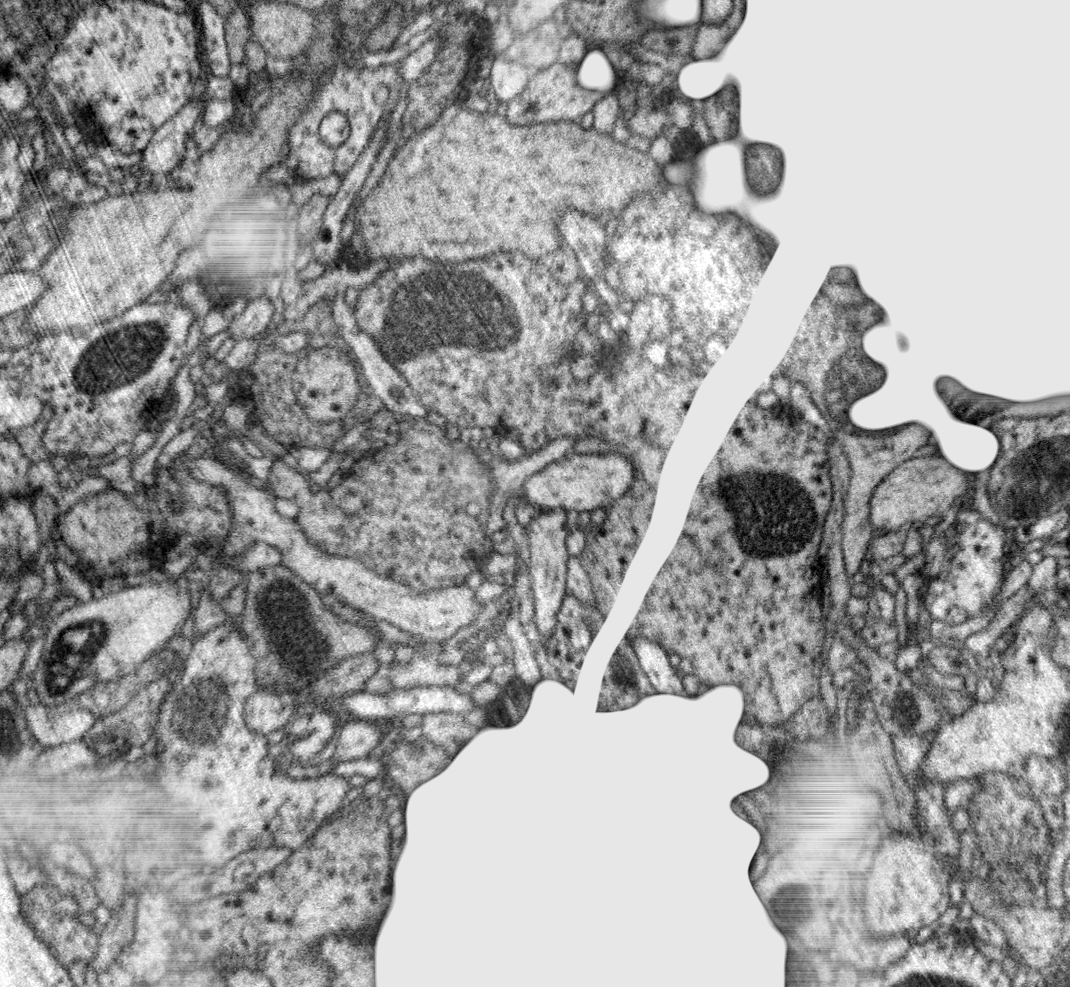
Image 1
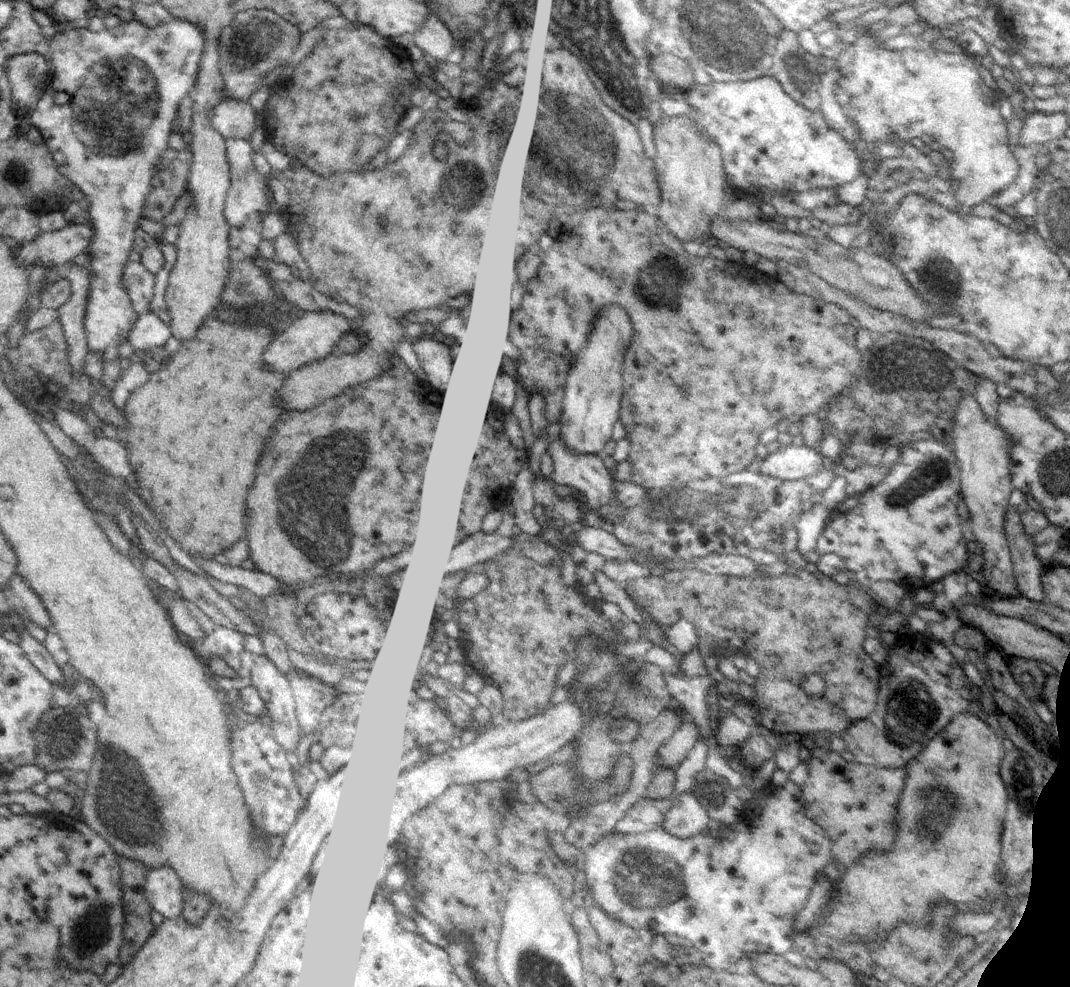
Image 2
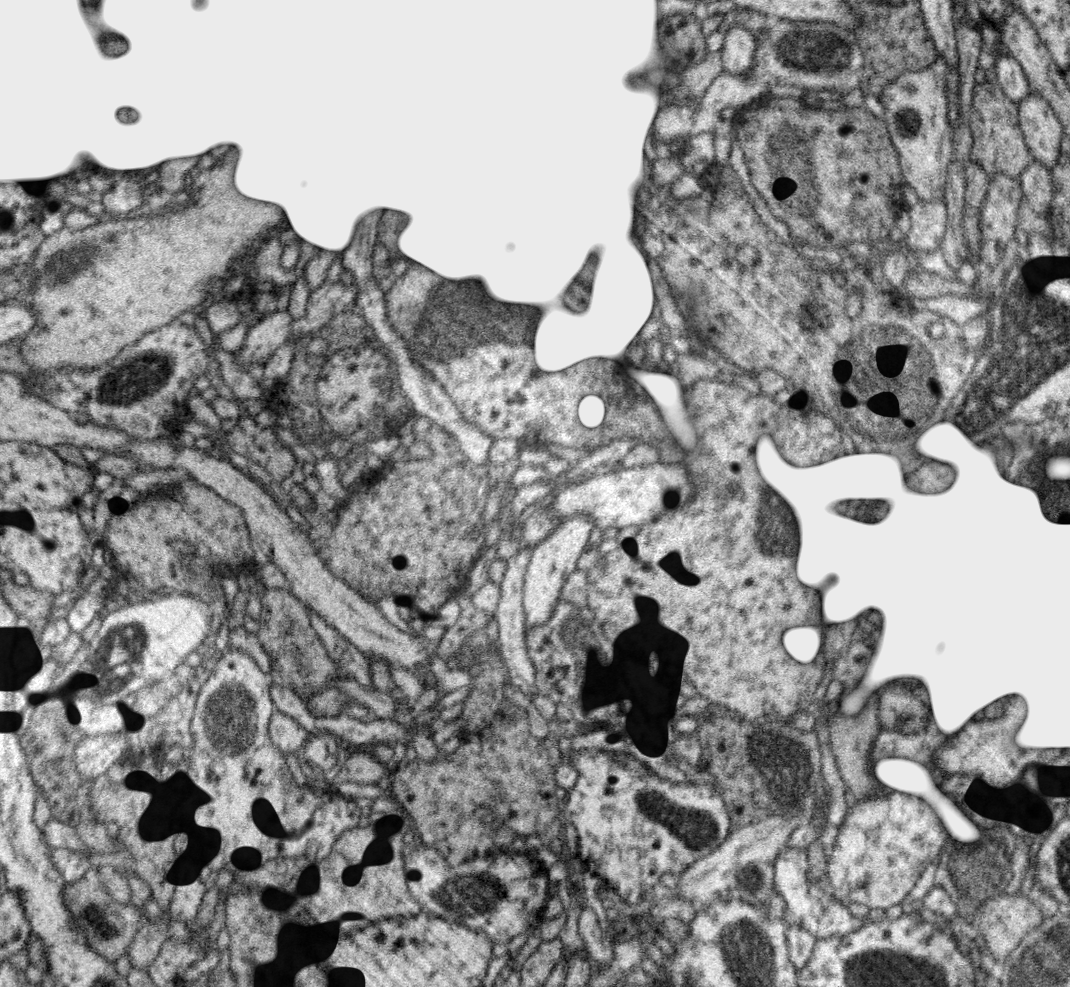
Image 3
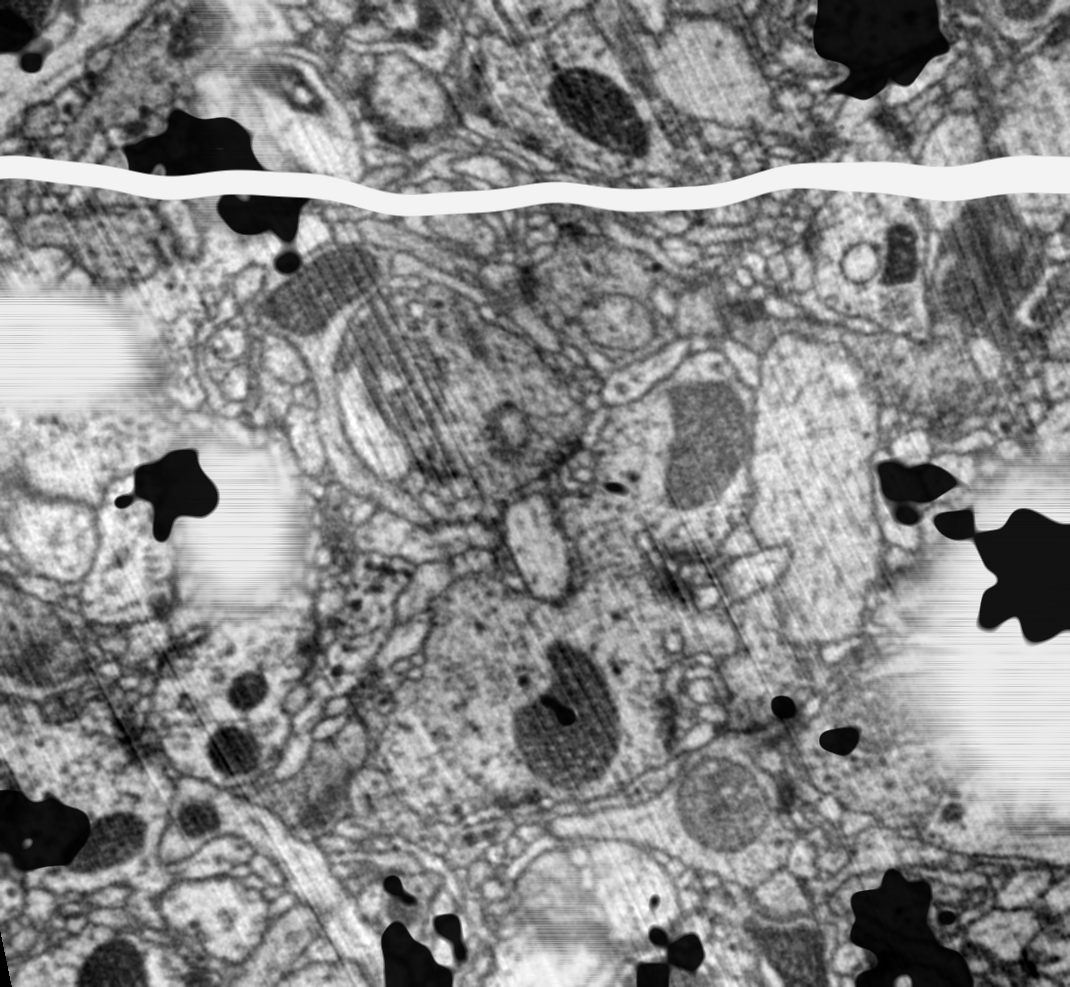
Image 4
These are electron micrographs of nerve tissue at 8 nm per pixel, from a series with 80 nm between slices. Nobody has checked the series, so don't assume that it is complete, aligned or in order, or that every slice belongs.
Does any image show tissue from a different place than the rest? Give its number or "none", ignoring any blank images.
none

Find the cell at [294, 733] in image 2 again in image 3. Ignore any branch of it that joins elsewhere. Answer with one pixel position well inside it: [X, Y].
[264, 338]

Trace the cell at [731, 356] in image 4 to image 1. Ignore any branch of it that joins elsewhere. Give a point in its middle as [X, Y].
[299, 294]

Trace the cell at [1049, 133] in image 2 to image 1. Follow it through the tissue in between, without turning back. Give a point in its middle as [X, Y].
[1046, 775]

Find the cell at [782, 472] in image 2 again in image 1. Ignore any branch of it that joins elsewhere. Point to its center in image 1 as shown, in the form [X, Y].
[655, 663]

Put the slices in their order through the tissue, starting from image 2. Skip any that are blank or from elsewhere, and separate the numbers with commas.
2, 3, 1, 4

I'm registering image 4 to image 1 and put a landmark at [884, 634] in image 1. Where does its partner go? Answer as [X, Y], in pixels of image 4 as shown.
[473, 881]

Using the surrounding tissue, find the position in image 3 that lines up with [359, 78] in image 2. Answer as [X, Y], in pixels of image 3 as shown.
[849, 173]

